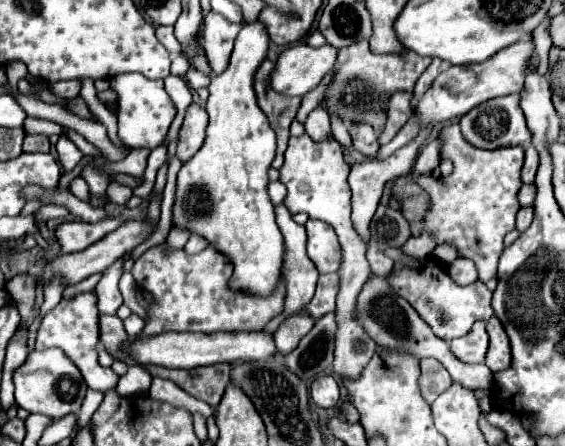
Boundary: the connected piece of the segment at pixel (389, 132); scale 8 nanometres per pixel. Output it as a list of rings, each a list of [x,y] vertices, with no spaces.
[[[396,92],[390,98],[390,106],[388,106],[388,120],[384,124],[384,130],[378,136],[378,144],[388,144],[398,130],[408,122],[408,118],[412,116],[412,98],[414,92]]]

